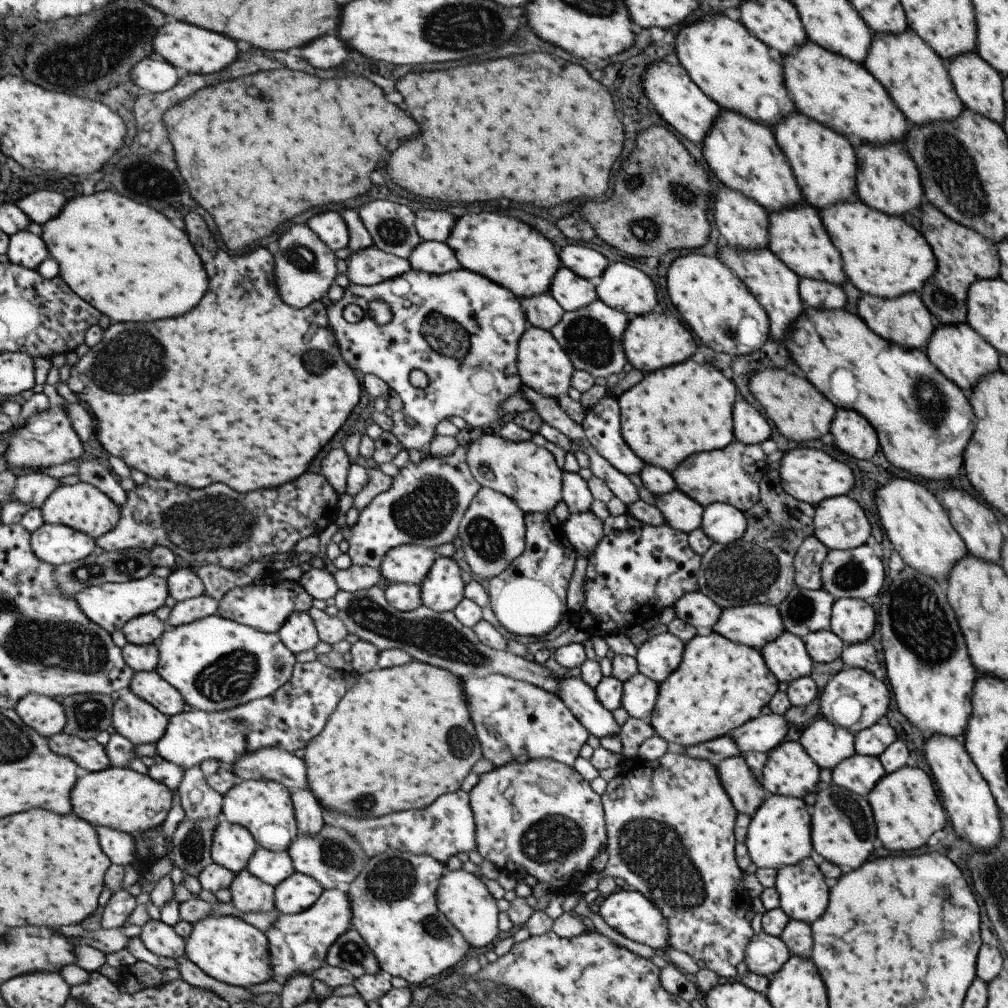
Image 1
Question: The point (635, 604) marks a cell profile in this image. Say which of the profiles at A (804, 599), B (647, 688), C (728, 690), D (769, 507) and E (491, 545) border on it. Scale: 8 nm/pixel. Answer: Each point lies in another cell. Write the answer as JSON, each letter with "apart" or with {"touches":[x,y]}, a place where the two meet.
{"A":"apart","B":"apart","C":"apart","D":{"touches":[696,573]},"E":"apart"}

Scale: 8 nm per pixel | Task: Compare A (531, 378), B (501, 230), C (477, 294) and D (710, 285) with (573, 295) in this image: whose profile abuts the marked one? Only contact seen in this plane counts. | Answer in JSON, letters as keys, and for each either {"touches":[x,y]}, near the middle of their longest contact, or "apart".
{"A":"apart","B":{"touches":[551,277]},"C":"apart","D":"apart"}

